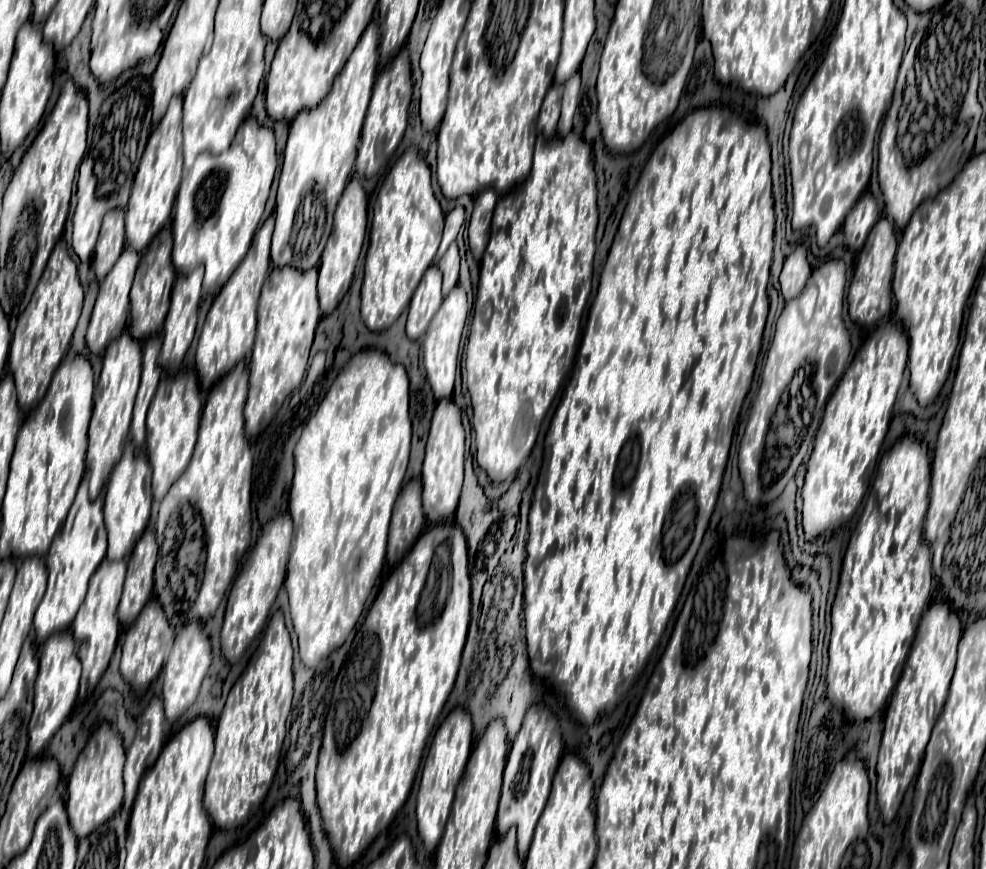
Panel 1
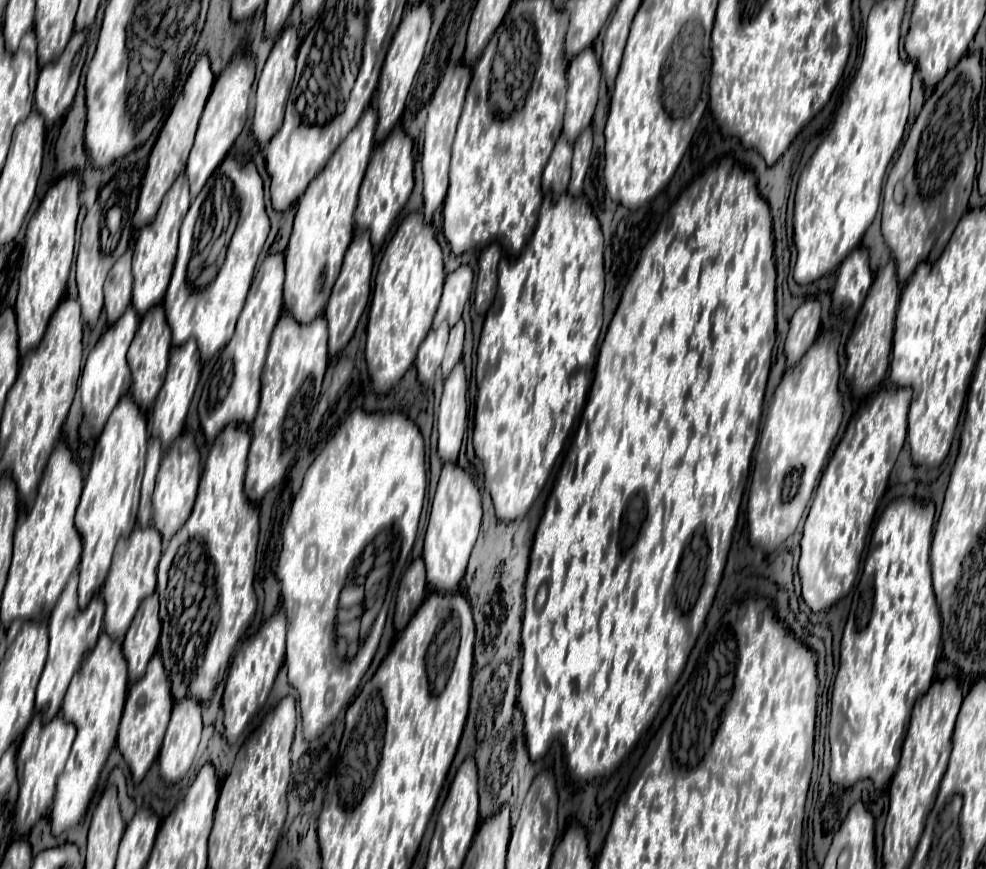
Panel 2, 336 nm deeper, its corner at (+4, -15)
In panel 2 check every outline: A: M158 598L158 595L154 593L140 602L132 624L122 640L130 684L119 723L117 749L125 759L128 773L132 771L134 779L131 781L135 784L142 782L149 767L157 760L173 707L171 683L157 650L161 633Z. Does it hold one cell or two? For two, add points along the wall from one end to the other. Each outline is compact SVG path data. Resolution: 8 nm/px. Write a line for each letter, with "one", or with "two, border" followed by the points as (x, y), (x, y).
A: two, border (157, 650), (146, 664), (143, 675), (130, 683)

